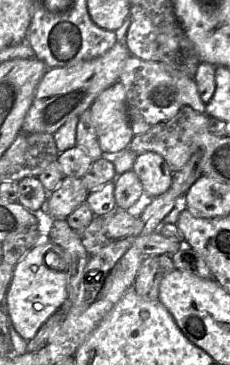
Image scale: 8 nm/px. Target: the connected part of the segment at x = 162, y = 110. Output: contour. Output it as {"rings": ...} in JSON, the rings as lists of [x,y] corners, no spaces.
{"rings":[[[130,55],[125,61],[120,77],[126,91],[126,106],[134,135],[144,134],[158,123],[173,118],[185,106],[206,114],[206,104],[201,100],[193,77],[177,75],[162,62],[145,61]]]}

